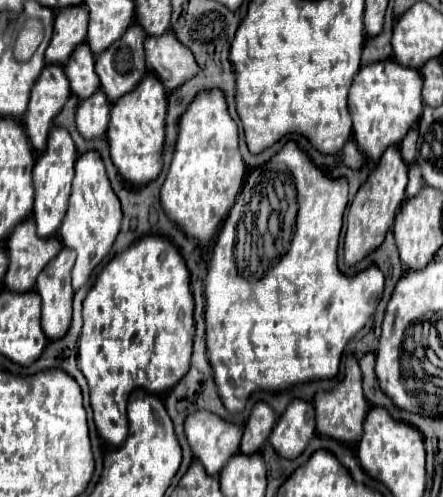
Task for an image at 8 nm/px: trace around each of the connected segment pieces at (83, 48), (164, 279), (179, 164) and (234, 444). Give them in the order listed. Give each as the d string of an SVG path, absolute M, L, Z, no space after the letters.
M87 43L79 45L79 49L71 53L71 61L65 65L65 73L71 85L71 93L75 93L79 99L87 99L91 93L95 93L99 87L99 77L95 77L95 55L91 49L87 49Z
M145 235L121 255L117 255L97 277L83 299L83 331L79 337L79 369L87 377L93 417L99 435L111 445L123 445L127 439L127 397L135 389L163 393L171 389L189 369L193 347L193 295L189 271L181 251L165 237Z
M215 89L215 93L199 93L179 119L173 161L161 187L161 207L167 219L199 243L209 243L235 203L245 171L247 167L239 153L237 125L229 115L227 97L223 97L219 89Z
M207 409L191 413L185 421L185 435L191 451L209 475L219 475L229 457L239 453L241 433L243 429L239 425L225 421L215 413L207 413Z

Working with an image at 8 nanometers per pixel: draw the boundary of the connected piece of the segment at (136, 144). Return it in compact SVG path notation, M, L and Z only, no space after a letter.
M143 77L143 85L127 97L119 97L111 105L111 121L107 129L107 141L111 147L111 159L119 173L133 185L145 185L159 175L161 169L161 149L165 139L165 111L167 111L167 91L159 85L157 77Z

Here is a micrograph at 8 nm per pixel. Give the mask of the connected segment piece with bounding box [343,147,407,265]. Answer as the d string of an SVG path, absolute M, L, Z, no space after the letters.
M387 147L381 159L373 165L365 183L355 193L353 203L349 205L347 233L345 233L345 247L343 247L347 265L363 259L371 249L381 245L387 229L393 223L395 211L401 207L405 199L405 187L407 187L407 163L403 161L397 147Z

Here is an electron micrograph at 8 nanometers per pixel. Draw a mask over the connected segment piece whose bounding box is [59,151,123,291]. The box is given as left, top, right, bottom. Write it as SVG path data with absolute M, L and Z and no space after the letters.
M87 151L79 155L75 163L75 179L73 179L73 193L69 197L69 207L65 219L59 229L59 237L65 247L77 253L77 261L73 267L73 289L77 291L83 283L89 281L93 269L103 261L103 257L111 251L119 227L121 227L121 201L117 199L115 191L111 189L109 177L105 173L103 159L95 151Z

